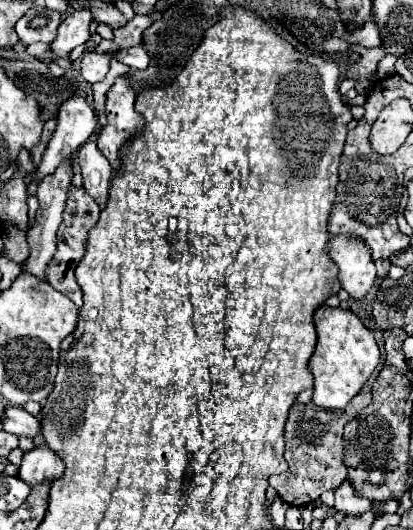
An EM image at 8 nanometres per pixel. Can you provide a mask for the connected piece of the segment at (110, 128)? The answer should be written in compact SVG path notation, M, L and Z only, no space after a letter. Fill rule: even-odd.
M121 74L107 92L107 126L97 138L97 148L111 162L113 170L119 168L121 146L137 134L143 126L143 116L135 110L135 96L129 88L129 76Z

